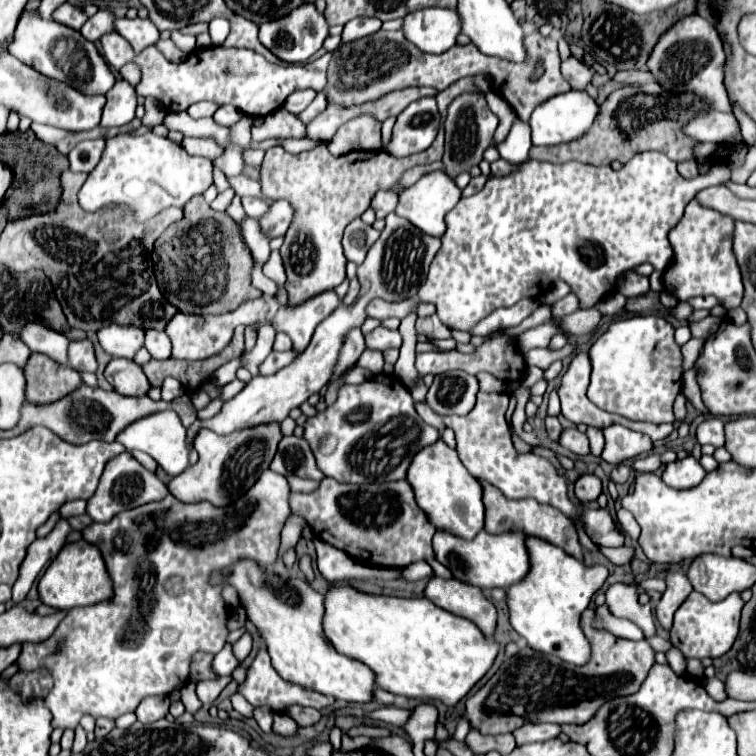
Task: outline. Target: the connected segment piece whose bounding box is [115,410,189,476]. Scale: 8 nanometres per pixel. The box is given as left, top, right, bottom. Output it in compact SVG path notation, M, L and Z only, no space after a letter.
M165 410L159 414L155 412L131 422L125 430L121 430L121 434L117 434L115 440L121 442L127 450L147 452L169 476L177 476L189 466L189 460L187 460L189 450L185 446L185 428L181 426L181 420L177 418L177 414L173 414L171 410Z

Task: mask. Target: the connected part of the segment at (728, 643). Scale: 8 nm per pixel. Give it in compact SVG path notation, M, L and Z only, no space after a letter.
M691 592L691 596L683 602L683 606L675 612L673 628L671 628L671 644L683 652L685 658L717 658L723 656L735 642L739 632L739 620L743 610L743 600L737 592L729 594L721 602L711 602L699 592Z

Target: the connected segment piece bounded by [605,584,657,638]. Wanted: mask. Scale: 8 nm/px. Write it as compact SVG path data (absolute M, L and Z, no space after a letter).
M611 584L605 590L605 604L609 612L617 618L627 618L635 622L643 634L649 638L655 634L655 618L651 612L651 604L639 604L637 590L629 584Z

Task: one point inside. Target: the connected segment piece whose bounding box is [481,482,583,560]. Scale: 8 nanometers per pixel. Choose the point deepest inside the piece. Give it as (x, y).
(531, 517)

